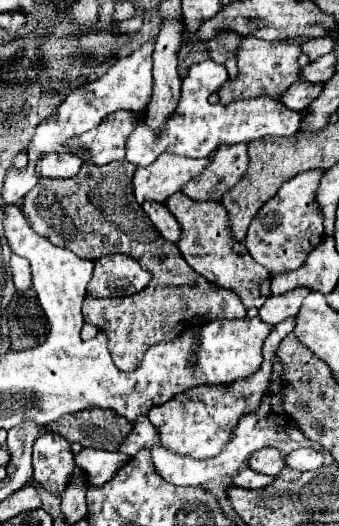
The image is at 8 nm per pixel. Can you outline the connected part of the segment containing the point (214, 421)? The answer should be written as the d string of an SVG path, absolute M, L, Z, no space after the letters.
M296 315L290 319L284 319L282 323L272 325L272 331L266 337L266 345L262 349L264 361L254 375L250 375L246 379L238 379L236 383L232 383L228 387L210 387L210 385L194 387L188 393L178 395L174 399L170 399L168 403L150 409L148 419L158 429L162 445L170 447L172 451L186 453L194 459L220 455L224 451L226 443L230 441L230 431L234 431L234 427L238 425L238 419L242 419L242 415L246 415L246 411L256 411L262 405L266 387L270 385L270 379L272 379L272 365L274 365L274 355L276 355L278 343L294 327L296 327Z

